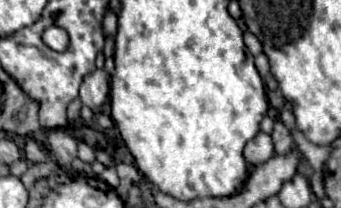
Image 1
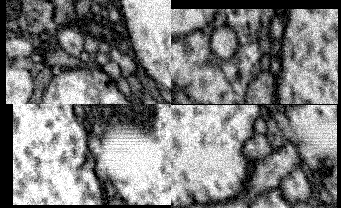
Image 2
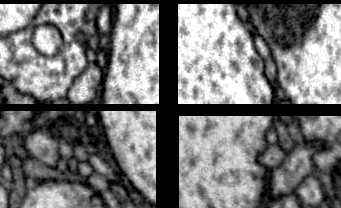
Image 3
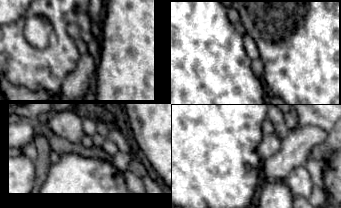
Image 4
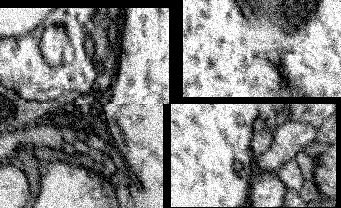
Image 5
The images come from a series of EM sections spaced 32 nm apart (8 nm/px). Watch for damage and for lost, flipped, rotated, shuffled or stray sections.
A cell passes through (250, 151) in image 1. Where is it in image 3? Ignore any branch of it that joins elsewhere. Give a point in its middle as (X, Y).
(274, 156)

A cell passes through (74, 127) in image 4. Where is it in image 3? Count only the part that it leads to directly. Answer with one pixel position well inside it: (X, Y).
(40, 144)

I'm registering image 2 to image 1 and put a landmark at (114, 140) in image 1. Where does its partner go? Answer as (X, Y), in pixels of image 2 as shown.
(120, 35)

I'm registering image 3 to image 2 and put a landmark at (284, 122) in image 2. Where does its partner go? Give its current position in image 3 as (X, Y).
(294, 132)

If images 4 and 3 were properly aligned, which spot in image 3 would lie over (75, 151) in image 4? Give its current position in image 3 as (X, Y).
(50, 172)

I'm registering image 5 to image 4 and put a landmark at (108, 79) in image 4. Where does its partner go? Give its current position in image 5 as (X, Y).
(122, 95)

